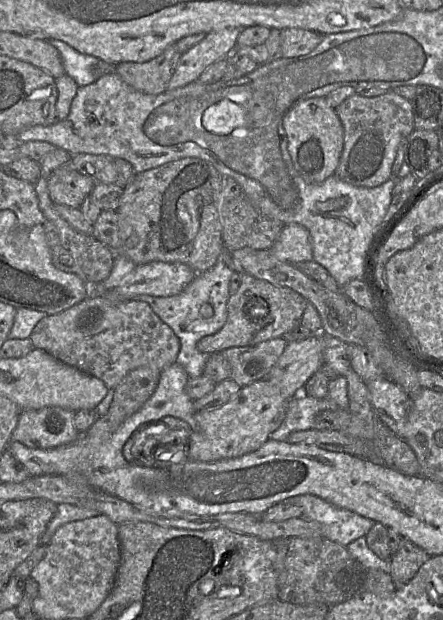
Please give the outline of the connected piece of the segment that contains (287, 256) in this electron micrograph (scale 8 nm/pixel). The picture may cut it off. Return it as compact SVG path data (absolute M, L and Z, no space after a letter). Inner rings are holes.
M288 223L282 226L271 251L278 259L286 262L313 260L310 234L304 226L298 223Z

